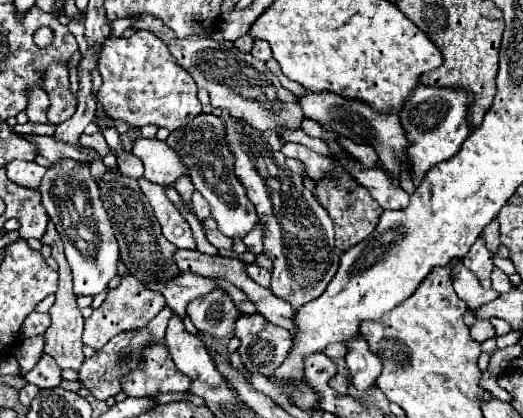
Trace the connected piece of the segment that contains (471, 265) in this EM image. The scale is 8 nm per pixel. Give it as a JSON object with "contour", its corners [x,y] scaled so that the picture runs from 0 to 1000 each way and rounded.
{"contour":[[[916,569],[901,598],[893,603],[893,612],[885,617],[885,632],[916,665],[924,689],[939,689],[939,651],[943,651],[943,612],[939,603],[927,593],[927,579]]]}

